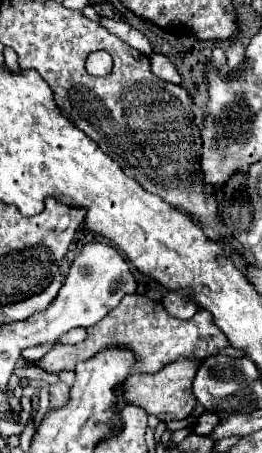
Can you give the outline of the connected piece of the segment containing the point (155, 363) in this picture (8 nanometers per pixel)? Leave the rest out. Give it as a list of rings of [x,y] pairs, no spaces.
[[[125,295],[125,299],[121,299],[121,303],[109,311],[109,315],[101,321],[97,321],[95,325],[87,327],[87,339],[79,345],[55,345],[41,361],[37,361],[37,367],[49,371],[49,373],[57,373],[57,371],[73,371],[75,365],[79,361],[85,361],[89,357],[93,357],[95,353],[99,353],[101,349],[105,349],[111,343],[121,343],[123,347],[131,349],[137,359],[141,361],[141,371],[143,373],[155,373],[161,371],[161,367],[165,367],[165,363],[175,361],[177,357],[195,357],[195,359],[205,359],[209,355],[217,355],[217,353],[233,353],[233,357],[241,357],[245,355],[245,351],[233,349],[231,343],[227,341],[225,333],[215,327],[211,315],[207,311],[197,311],[191,319],[177,319],[171,317],[169,313],[165,313],[165,307],[157,301],[151,301],[145,295]]]

